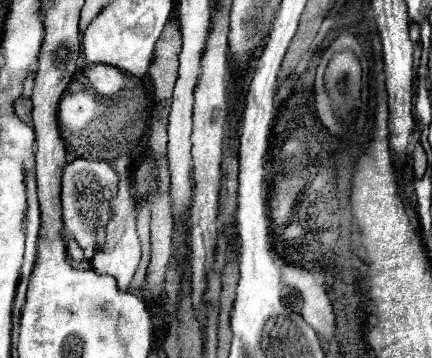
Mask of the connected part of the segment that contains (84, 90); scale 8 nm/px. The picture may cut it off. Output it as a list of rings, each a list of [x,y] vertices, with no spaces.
[[[91,64],[72,75],[66,89],[66,101],[60,109],[60,135],[68,153],[80,159],[112,163],[132,153],[146,131],[148,119],[150,101],[142,79],[110,65]]]

